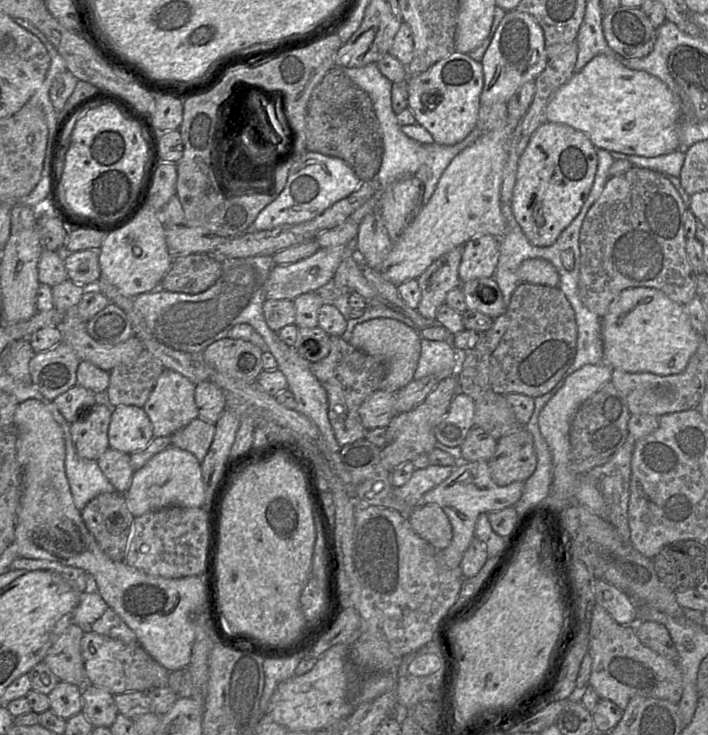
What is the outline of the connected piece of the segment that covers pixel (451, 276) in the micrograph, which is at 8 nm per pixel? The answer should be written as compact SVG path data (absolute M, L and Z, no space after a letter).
M454 247L440 256L417 278L421 291L417 311L431 322L436 322L437 310L444 303L446 294L451 289L460 287L458 267L462 247Z

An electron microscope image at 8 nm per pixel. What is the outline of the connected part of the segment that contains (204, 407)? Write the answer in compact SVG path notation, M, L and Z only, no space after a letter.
M201 382L195 388L195 402L198 418L215 424L226 409L226 400L222 390L212 382Z

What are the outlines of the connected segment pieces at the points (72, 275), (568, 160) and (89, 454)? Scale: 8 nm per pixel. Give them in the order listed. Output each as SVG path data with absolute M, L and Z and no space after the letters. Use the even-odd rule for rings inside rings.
M80 250L64 254L68 278L84 287L96 287L100 279L99 253L97 250Z
M545 122L530 137L517 165L511 211L527 240L535 246L552 245L577 216L592 187L597 148L582 131Z
M107 403L96 404L87 415L85 422L71 424L71 438L77 454L84 459L98 460L109 448L108 429L112 406Z

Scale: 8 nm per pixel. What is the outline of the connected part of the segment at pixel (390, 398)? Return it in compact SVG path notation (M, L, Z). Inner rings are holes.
M377 391L359 408L362 424L367 430L387 427L397 414L395 392Z

